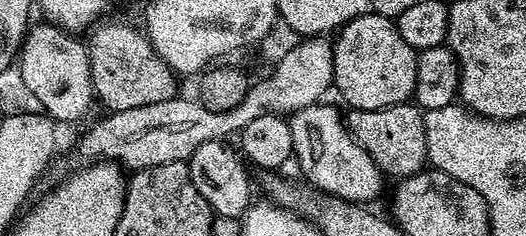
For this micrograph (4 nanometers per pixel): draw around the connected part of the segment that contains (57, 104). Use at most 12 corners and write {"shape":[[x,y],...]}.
{"shape":[[32,25],[21,80],[56,123],[91,110],[87,47]]}

